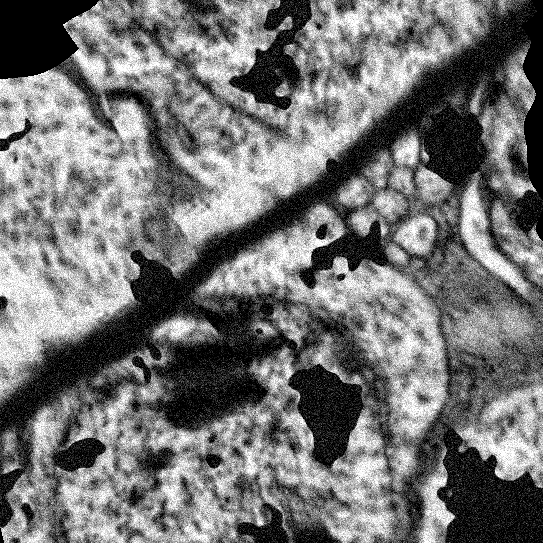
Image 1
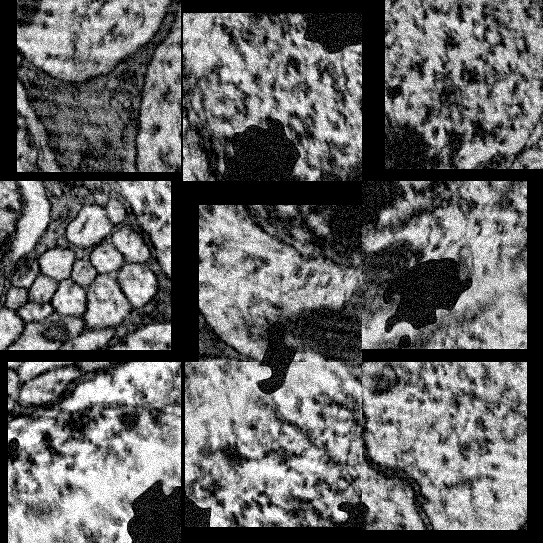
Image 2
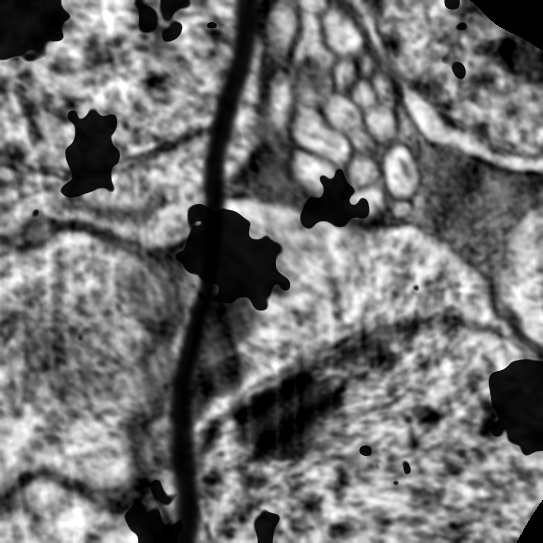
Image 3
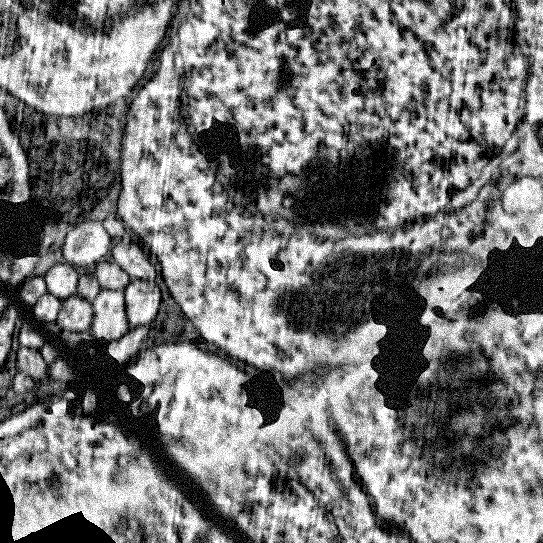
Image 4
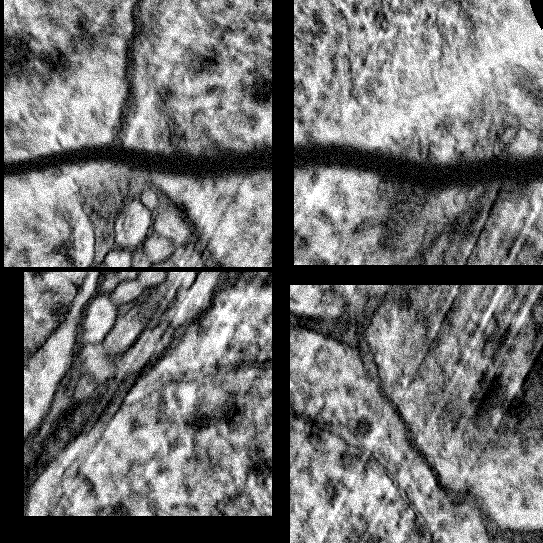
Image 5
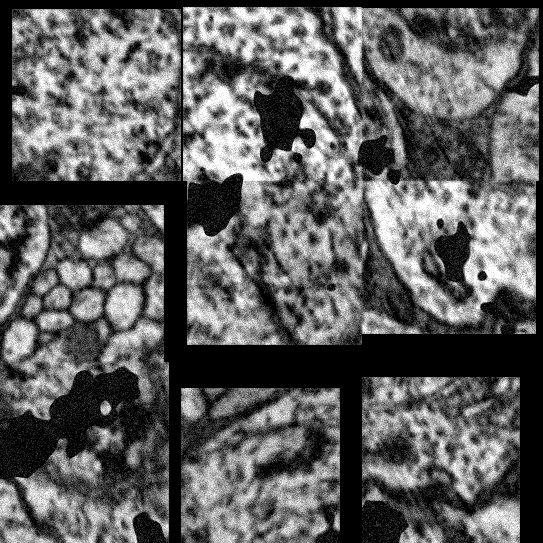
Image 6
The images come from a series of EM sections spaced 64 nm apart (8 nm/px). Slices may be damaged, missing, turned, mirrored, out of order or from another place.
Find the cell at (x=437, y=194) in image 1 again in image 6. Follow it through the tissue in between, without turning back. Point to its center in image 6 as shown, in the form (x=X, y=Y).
(x=76, y=274)

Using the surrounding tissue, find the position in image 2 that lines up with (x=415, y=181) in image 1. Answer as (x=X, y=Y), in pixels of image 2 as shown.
(x=66, y=272)

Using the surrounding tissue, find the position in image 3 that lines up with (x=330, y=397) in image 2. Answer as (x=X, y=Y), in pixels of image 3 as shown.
(x=154, y=209)

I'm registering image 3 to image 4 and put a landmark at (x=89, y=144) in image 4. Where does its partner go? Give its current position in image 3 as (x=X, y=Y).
(x=476, y=230)

